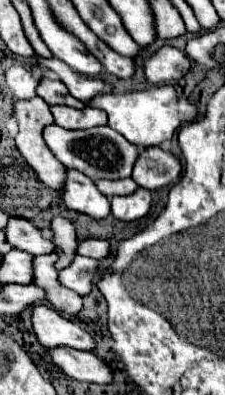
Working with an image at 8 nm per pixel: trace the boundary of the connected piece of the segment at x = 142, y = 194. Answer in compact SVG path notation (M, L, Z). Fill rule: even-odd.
M138 189L134 195L128 195L128 197L114 197L112 201L112 215L120 221L136 221L136 219L142 219L148 211L150 211L150 205L152 205L152 195L150 191L146 189Z

